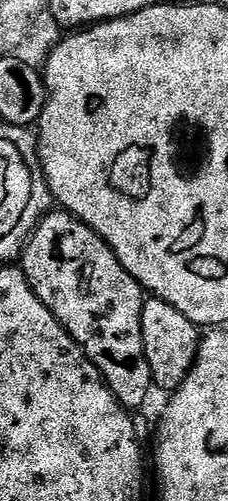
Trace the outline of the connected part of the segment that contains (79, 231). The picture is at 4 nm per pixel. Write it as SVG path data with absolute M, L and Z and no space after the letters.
M54 209L35 227L35 232L22 244L21 266L33 293L51 310L53 317L83 350L83 356L99 370L103 382L124 408L131 409L143 399L149 384L149 372L139 342L139 309L141 288L135 278L117 261L111 247L91 227L76 219L70 211Z

